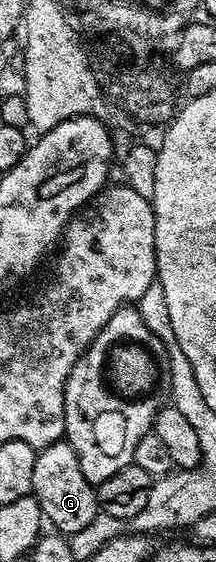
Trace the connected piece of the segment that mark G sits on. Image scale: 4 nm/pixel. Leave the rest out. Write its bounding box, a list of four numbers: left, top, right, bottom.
[32,441,98,537]

